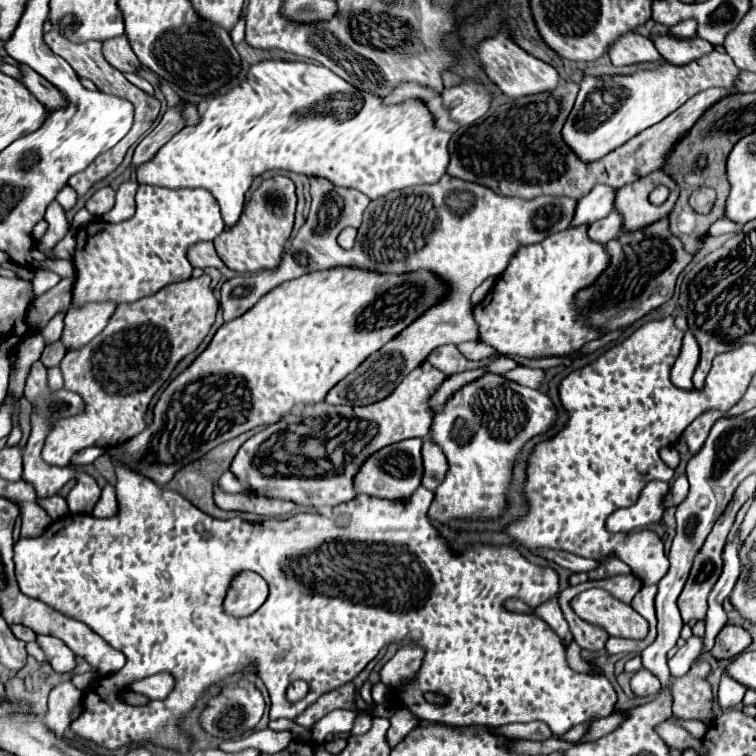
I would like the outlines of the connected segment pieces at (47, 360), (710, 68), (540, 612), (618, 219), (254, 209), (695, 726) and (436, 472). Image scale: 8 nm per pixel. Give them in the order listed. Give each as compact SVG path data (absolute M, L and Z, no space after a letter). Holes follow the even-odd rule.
M54 341L53 343L50 343L50 345L46 345L41 355L41 361L44 364L44 367L46 367L46 369L58 367L60 361L62 361L62 357L66 355L66 351L68 351L68 349L66 349L64 343L60 343L60 341Z
M712 51L688 65L664 63L658 69L640 69L632 75L584 75L576 105L562 129L562 137L582 161L602 159L640 131L660 123L696 93L710 87L734 87L738 73L740 69L728 53Z
M556 599L544 601L544 603L538 605L536 609L532 609L530 613L532 613L532 615L536 613L542 621L546 621L546 623L550 625L550 628L560 635L560 639L562 639L564 643L570 643L570 641L572 641L572 633L570 633L570 629L568 629L568 623L566 623L566 619L564 619L564 615L562 615Z
M612 211L608 217L594 221L590 225L590 239L596 239L598 243L608 243L610 239L616 239L622 233L622 215L618 211Z
M282 175L264 179L260 183L260 187L254 189L250 203L244 205L242 217L238 219L238 223L214 239L218 257L224 261L228 269L238 271L238 273L258 273L262 269L274 269L274 265L280 263L284 245L286 245L285 242L280 242L280 239L287 241L291 236L295 211L294 183ZM252 251L256 251L256 253L252 253Z
M670 717L670 721L688 727L688 731L690 731L694 737L698 737L698 739L702 739L702 737L706 735L706 725L704 725L704 723L698 723L698 721L676 721L674 717Z
M424 439L424 447L422 447L422 455L424 455L424 479L422 485L430 491L436 491L436 487L442 483L446 471L448 471L448 459L444 455L444 451L430 439Z

